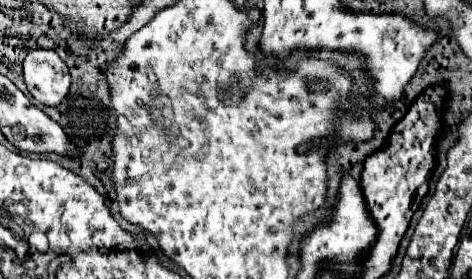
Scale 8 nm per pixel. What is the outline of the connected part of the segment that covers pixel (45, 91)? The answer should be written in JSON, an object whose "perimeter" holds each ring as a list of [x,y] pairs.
{"perimeter":[[[36,49],[22,61],[28,91],[42,105],[60,105],[70,91],[68,65],[50,49]]]}

